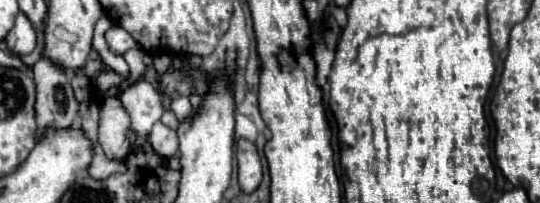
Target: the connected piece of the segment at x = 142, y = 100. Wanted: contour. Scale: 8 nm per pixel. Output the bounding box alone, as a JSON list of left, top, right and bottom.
[122,80,164,150]

